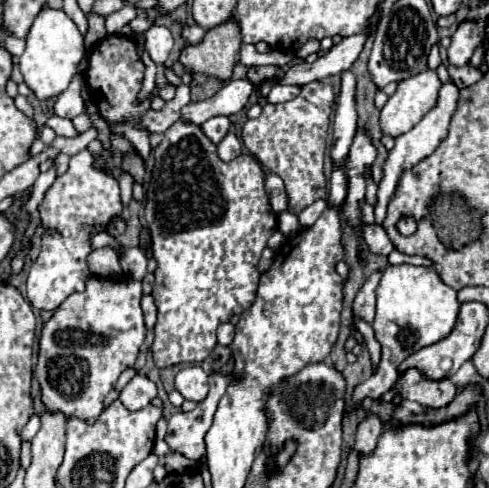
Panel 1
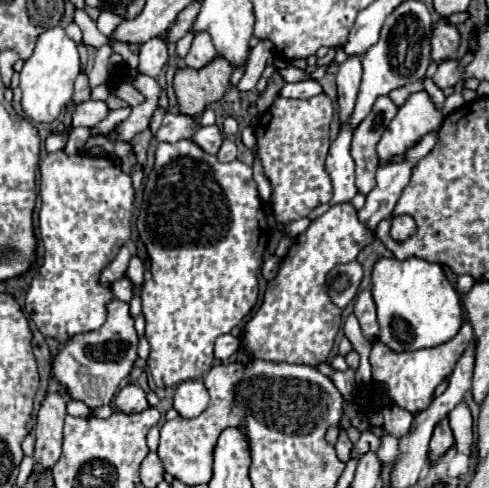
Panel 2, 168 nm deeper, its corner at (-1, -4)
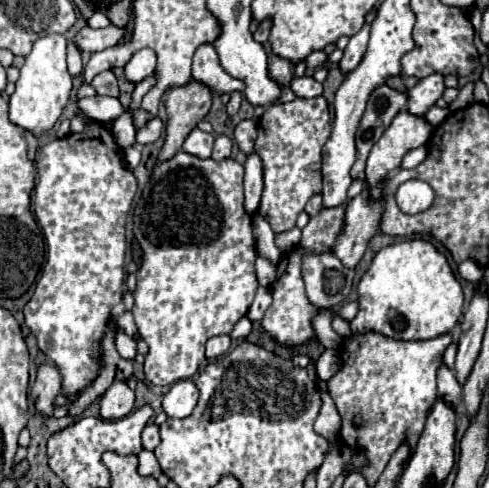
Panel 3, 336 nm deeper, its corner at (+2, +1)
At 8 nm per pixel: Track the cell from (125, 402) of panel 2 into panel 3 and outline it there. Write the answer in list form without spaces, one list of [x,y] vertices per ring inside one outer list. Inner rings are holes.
[[[113,382],[101,398],[101,418],[117,420],[133,410],[135,392],[125,382]]]

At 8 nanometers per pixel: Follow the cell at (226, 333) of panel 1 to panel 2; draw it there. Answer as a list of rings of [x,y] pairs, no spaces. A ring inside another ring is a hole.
[[[230,333],[220,335],[214,343],[214,357],[218,361],[228,361],[228,357],[238,351],[238,347],[240,347],[240,341],[234,335],[230,335]]]

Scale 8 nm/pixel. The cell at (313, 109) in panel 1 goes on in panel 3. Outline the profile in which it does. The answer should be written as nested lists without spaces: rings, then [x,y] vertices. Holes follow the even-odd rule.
[[[323,96],[295,98],[287,104],[271,104],[259,120],[255,152],[263,160],[263,196],[259,214],[271,224],[273,232],[285,232],[295,226],[307,200],[321,194],[321,146],[331,134],[329,106]]]

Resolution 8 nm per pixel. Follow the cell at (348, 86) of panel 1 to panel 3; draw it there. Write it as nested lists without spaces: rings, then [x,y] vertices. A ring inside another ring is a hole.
[[[365,24],[361,28],[361,32],[357,32],[355,36],[349,38],[349,44],[343,50],[343,58],[339,62],[339,68],[343,74],[349,74],[351,70],[355,70],[359,66],[365,50],[367,50],[367,40],[369,40],[369,24]]]

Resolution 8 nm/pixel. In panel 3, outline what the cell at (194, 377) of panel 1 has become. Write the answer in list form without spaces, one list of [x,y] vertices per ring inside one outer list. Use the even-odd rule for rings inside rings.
[[[179,380],[163,396],[163,410],[171,418],[185,418],[193,412],[199,398],[199,390],[191,380]]]

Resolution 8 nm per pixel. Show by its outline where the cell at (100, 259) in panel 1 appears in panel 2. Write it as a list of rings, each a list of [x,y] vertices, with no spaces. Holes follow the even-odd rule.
[[[120,279],[120,281],[112,283],[112,289],[114,289],[116,299],[120,299],[124,303],[130,303],[130,299],[132,299],[132,285],[130,285],[128,279]]]

